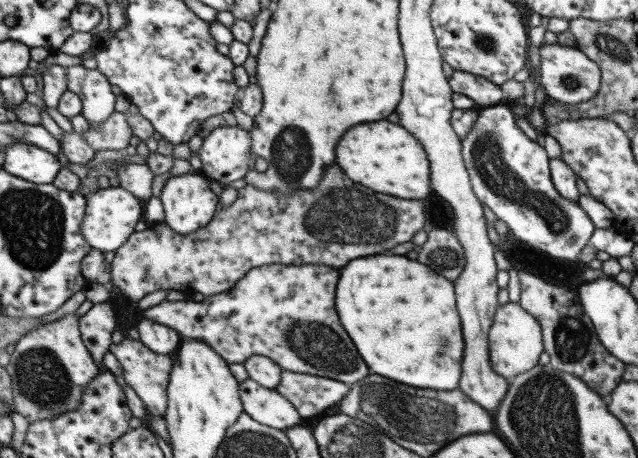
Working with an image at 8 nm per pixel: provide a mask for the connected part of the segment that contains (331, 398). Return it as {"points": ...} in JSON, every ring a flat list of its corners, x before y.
{"points":[[282,370,279,384,274,389,293,404,300,416,307,418,341,402,349,388,351,386,332,378]]}

